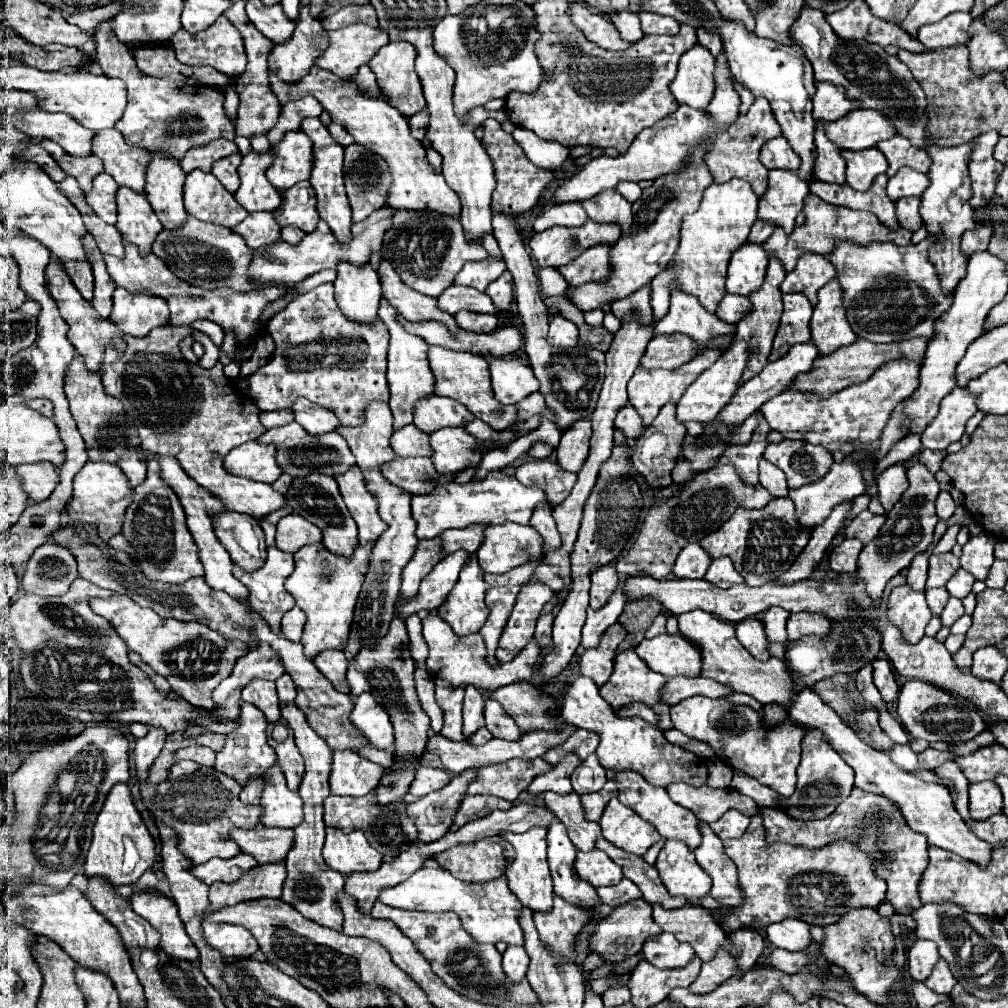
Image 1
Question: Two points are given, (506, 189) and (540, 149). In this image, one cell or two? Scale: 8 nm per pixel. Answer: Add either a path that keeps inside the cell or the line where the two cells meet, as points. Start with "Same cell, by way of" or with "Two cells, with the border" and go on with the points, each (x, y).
Two cells, with the border (512, 133), (513, 138), (523, 148), (527, 158), (533, 164), (536, 164), (539, 168), (554, 171)

